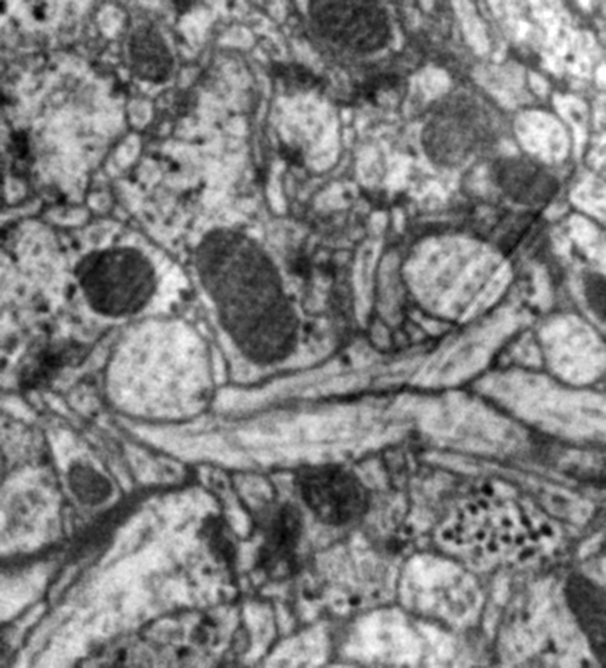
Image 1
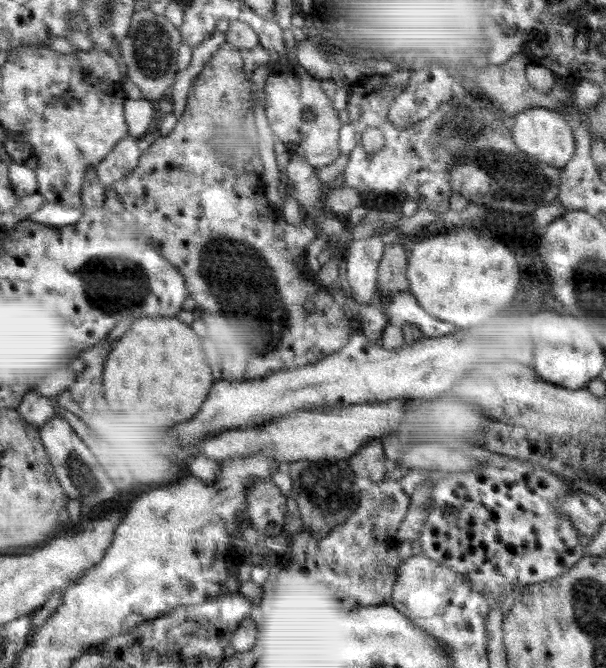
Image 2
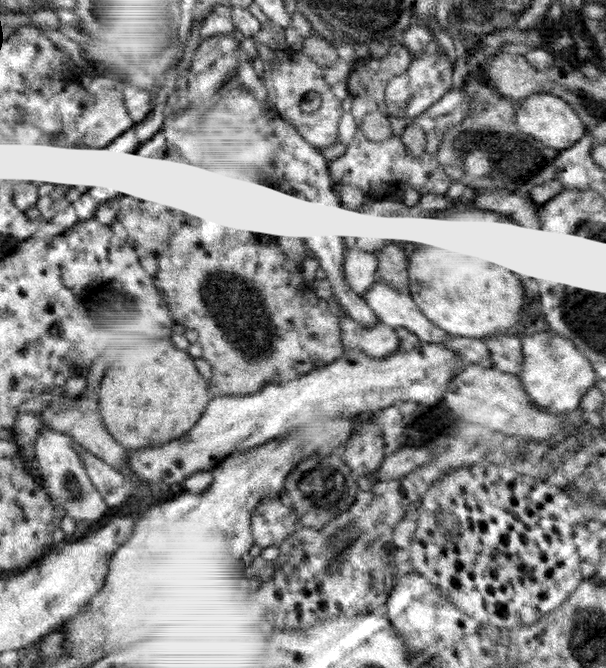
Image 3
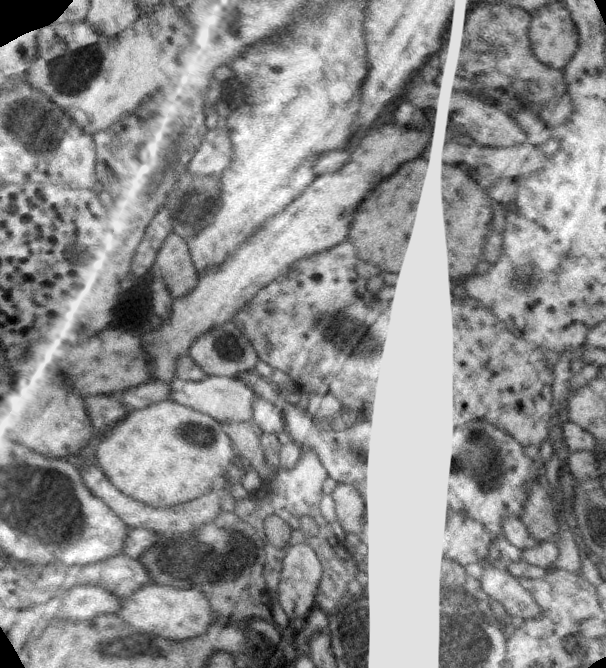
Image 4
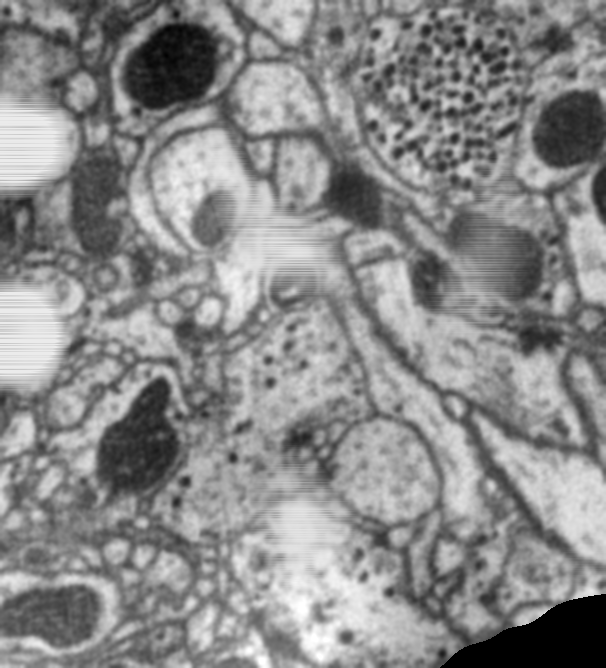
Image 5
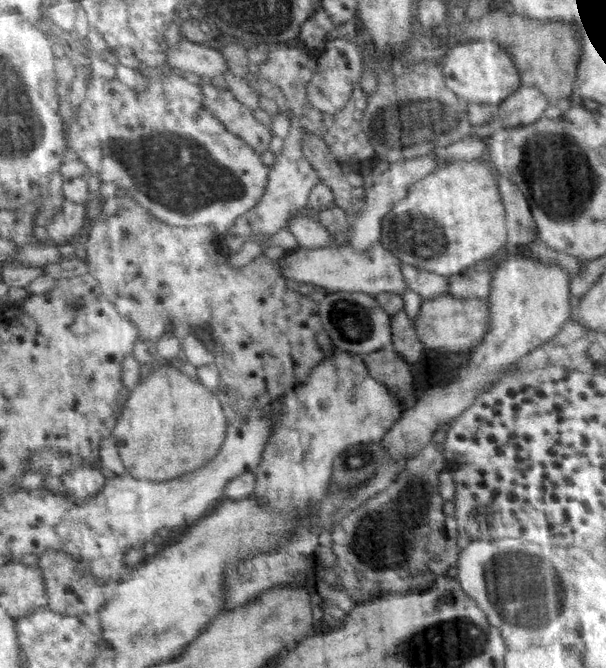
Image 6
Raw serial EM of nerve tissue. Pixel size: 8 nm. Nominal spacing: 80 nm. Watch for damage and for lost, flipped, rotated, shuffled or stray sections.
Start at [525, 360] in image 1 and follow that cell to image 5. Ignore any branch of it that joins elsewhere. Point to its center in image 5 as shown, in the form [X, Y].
[260, 152]

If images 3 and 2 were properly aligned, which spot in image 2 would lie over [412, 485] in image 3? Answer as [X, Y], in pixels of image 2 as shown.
[413, 479]

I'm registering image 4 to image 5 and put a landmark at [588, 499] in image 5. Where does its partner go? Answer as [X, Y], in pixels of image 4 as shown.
[400, 11]

